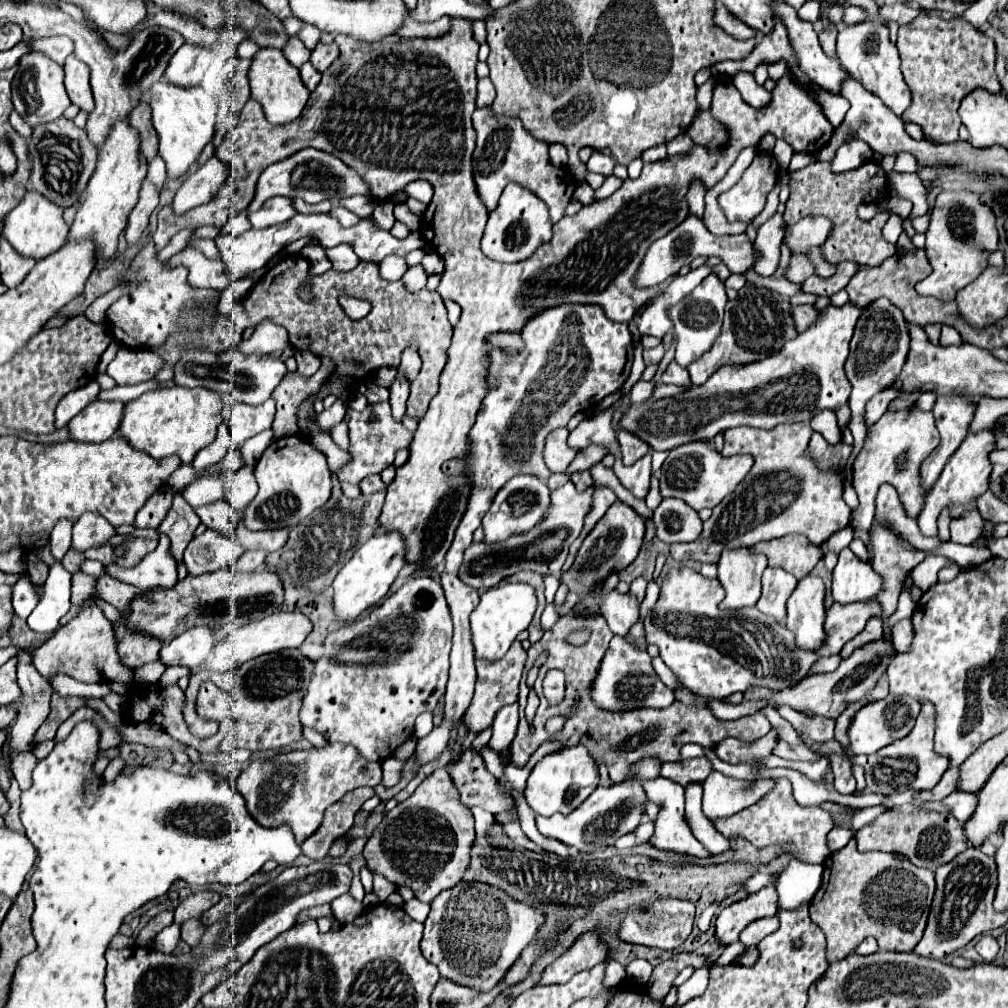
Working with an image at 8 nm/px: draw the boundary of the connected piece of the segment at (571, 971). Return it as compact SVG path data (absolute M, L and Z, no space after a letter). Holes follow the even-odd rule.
M588 932L578 938L578 942L564 952L552 966L542 974L542 984L562 984L568 982L576 972L590 970L606 956L606 946L598 940L596 932ZM594 958L594 962L592 962Z

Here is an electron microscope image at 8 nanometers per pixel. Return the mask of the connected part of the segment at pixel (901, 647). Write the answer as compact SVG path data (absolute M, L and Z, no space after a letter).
M903 619L893 627L893 644L898 653L908 651L913 637L914 629L911 619Z

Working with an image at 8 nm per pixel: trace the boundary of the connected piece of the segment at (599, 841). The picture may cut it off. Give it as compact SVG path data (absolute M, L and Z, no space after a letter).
M654 758L642 760L634 766L634 778L622 782L622 784L614 784L610 788L596 788L572 814L562 816L562 814L554 814L554 816L536 816L536 826L538 832L546 838L554 838L566 846L576 848L578 852L594 852L596 848L606 848L612 846L620 836L632 832L642 816L644 816L644 804L646 794L640 786L642 780L654 780L660 774L660 762L654 762Z

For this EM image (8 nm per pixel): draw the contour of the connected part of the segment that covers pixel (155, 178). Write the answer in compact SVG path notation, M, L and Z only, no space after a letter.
M160 154L148 164L148 176L146 176L150 182L154 182L158 188L164 184L166 180L166 170L164 170L164 160L160 158Z

